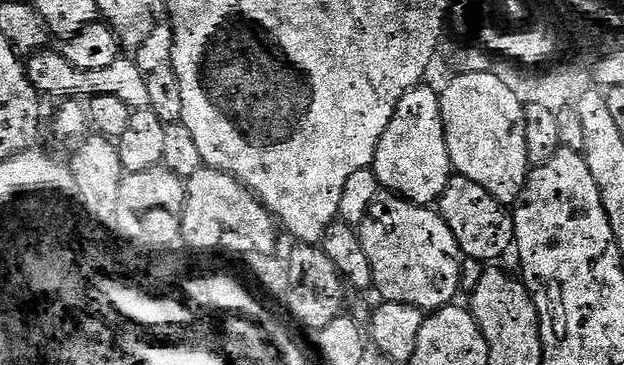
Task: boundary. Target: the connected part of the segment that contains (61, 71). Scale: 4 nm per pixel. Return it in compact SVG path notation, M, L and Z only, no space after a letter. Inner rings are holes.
M53 49L39 50L27 60L28 80L35 85L36 90L43 96L48 95L109 95L118 97L128 108L139 109L147 108L152 99L148 92L148 83L145 72L136 64L135 58L121 57L116 60L114 65L106 69L78 69L70 65L70 61L59 50ZM128 58L128 59L127 59Z

